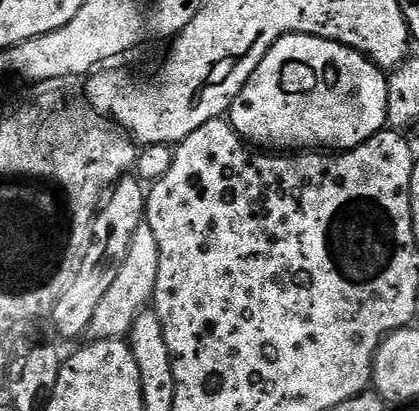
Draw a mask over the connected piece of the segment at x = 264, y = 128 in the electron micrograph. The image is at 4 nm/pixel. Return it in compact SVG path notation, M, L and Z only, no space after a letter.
M290 33L268 51L230 105L228 120L242 140L274 151L345 151L360 147L387 128L387 74L365 55L323 37Z

